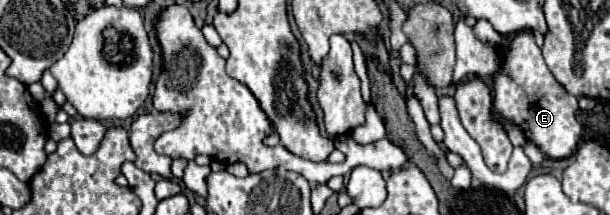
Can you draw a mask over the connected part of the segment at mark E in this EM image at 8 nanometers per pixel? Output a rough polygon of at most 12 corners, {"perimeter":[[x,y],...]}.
{"perimeter":[[530,31],[492,75],[492,111],[546,157],[576,151],[578,99]]}

